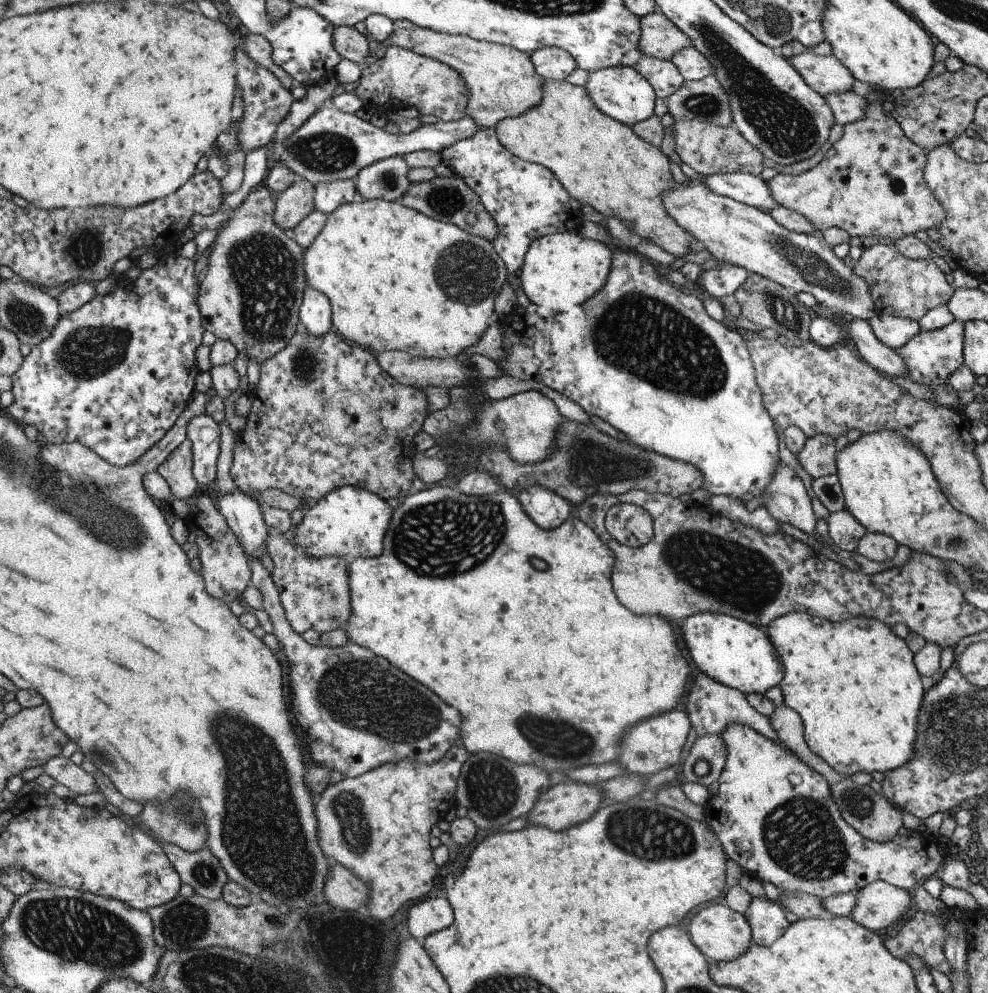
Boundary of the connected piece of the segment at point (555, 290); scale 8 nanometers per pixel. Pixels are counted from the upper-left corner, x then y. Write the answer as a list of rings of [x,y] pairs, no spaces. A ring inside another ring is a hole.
[[[575,231],[544,235],[533,240],[526,251],[520,270],[521,288],[532,304],[557,313],[566,312],[584,303],[602,288],[610,272],[613,253],[612,247],[597,240],[581,238]]]

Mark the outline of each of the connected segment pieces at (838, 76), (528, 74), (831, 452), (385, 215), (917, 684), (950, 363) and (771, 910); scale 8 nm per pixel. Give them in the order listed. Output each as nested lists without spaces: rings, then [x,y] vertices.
[[[811,50],[788,57],[787,61],[794,70],[820,96],[848,92],[855,78],[850,71],[834,56],[818,56]]]
[[[416,25],[408,29],[395,26],[389,39],[382,44],[386,48],[394,45],[417,55],[435,58],[454,68],[465,80],[469,95],[468,116],[482,129],[494,128],[503,118],[520,116],[541,99],[541,84],[545,80],[535,71],[531,55],[514,47],[477,41],[466,35],[439,33]]]
[[[816,435],[806,439],[805,446],[796,455],[800,466],[813,479],[837,472],[836,445],[830,435]]]
[[[358,199],[355,202],[343,204],[326,216],[326,222],[319,235],[310,243],[310,246],[305,248],[305,277],[308,286],[329,298],[332,330],[347,341],[358,343],[374,353],[404,351],[424,358],[447,359],[462,354],[463,350],[476,344],[486,332],[486,328],[498,318],[494,310],[494,299],[500,294],[502,286],[506,282],[508,271],[504,261],[498,256],[489,240],[464,232],[452,223],[434,220],[417,210],[402,205],[400,201]]]
[[[796,611],[785,614],[773,620],[766,628],[767,635],[774,645],[776,652],[779,654],[782,666],[783,677],[778,684],[783,692],[785,705],[796,711],[803,720],[804,740],[810,750],[825,760],[836,772],[844,776],[851,776],[858,771],[871,772],[888,772],[896,770],[901,764],[906,764],[907,760],[914,754],[914,743],[917,737],[916,726],[918,726],[918,717],[921,710],[921,704],[924,696],[924,686],[920,679],[921,674],[917,671],[914,664],[914,654],[908,649],[908,644],[903,638],[898,637],[892,629],[884,624],[881,620],[867,616],[850,617],[848,620],[831,621],[808,614],[806,611]]]
[[[955,320],[942,328],[916,333],[904,346],[897,348],[907,370],[907,376],[912,382],[926,385],[944,385],[949,376],[963,364],[963,342],[965,328],[962,322]]]
[[[766,896],[754,897],[743,914],[752,931],[753,944],[769,947],[790,924],[785,910]]]

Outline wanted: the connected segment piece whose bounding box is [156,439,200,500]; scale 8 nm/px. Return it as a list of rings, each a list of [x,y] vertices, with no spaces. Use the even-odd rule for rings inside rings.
[[[188,439],[173,450],[156,471],[168,481],[174,499],[187,499],[199,492],[200,486],[192,475],[192,445]]]

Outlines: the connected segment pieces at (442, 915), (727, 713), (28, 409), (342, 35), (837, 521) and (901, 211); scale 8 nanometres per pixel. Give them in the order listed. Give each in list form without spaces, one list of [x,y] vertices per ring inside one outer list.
[[[428,898],[414,904],[406,918],[408,930],[415,939],[446,928],[453,920],[453,910],[446,898]]]
[[[699,672],[694,677],[693,684],[689,685],[685,702],[691,727],[696,730],[697,738],[706,735],[720,735],[727,724],[740,723],[748,725],[756,732],[762,733],[766,738],[776,741],[781,747],[784,747],[775,736],[768,717],[755,711],[743,692],[720,684],[720,682],[710,678],[707,674]]]
[[[176,252],[157,262],[152,268],[144,269],[136,280],[122,278],[117,281],[116,288],[108,294],[95,294],[94,298],[83,304],[80,308],[69,313],[63,313],[58,319],[56,327],[50,336],[39,345],[31,347],[30,353],[23,357],[20,368],[11,376],[12,388],[10,392],[15,396],[13,403],[6,410],[16,424],[22,427],[34,426],[40,434],[44,435],[48,445],[61,445],[62,443],[80,443],[101,456],[106,462],[117,467],[128,467],[135,463],[149,448],[156,446],[172,430],[194,392],[196,376],[200,373],[194,352],[200,346],[205,327],[201,323],[200,306],[197,304],[199,284],[194,275],[194,260],[184,258]]]
[[[337,27],[333,32],[333,45],[342,59],[351,60],[362,66],[368,64],[368,40],[355,27]]]
[[[847,510],[831,513],[827,520],[829,535],[846,552],[857,550],[860,539],[867,533],[862,526]]]
[[[868,97],[866,102],[863,117],[843,126],[842,137],[825,153],[821,162],[796,176],[778,173],[767,182],[773,197],[780,205],[803,214],[815,224],[820,235],[829,228],[838,227],[850,236],[873,236],[893,243],[920,230],[938,230],[946,218],[946,209],[924,180],[926,151],[904,134],[891,111],[882,109],[883,100]]]

